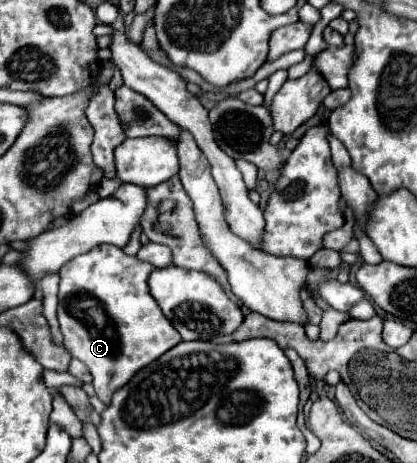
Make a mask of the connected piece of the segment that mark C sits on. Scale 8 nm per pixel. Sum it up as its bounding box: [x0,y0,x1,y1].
[58,245,180,405]

